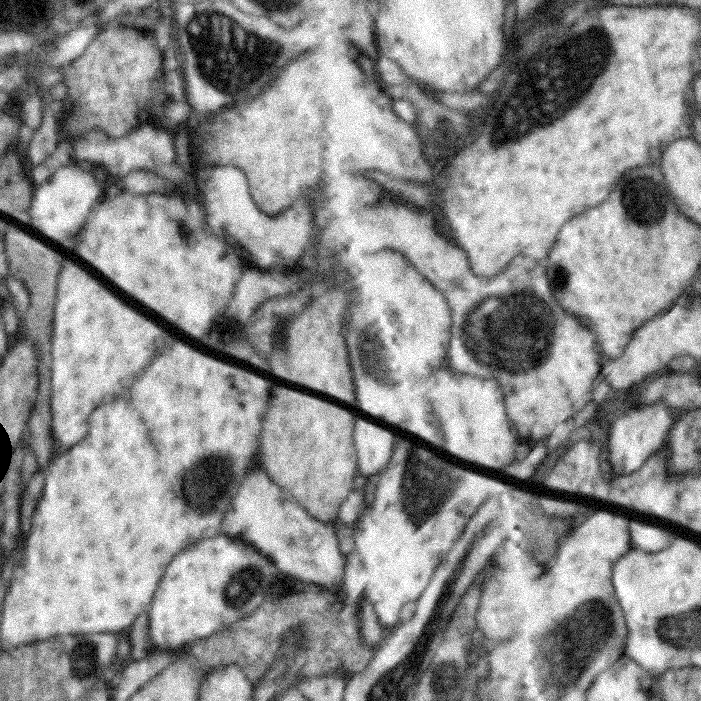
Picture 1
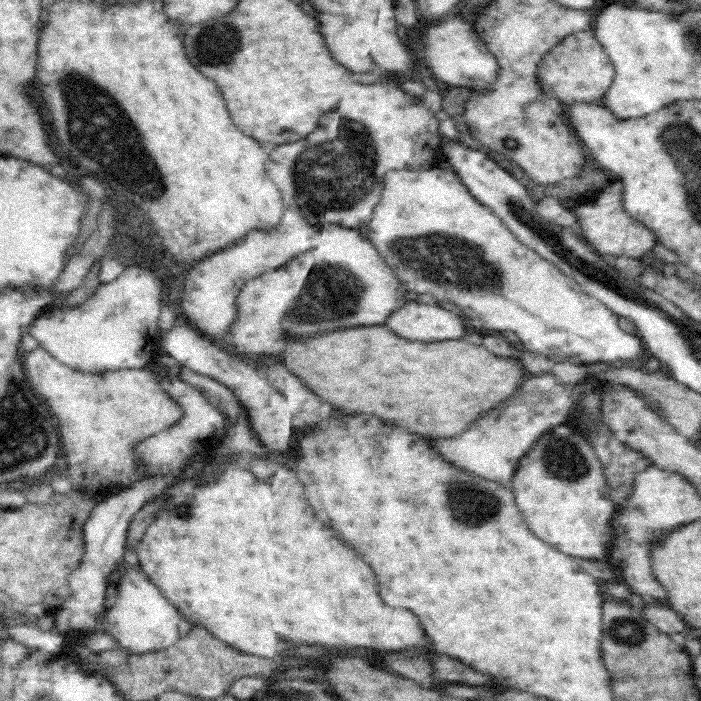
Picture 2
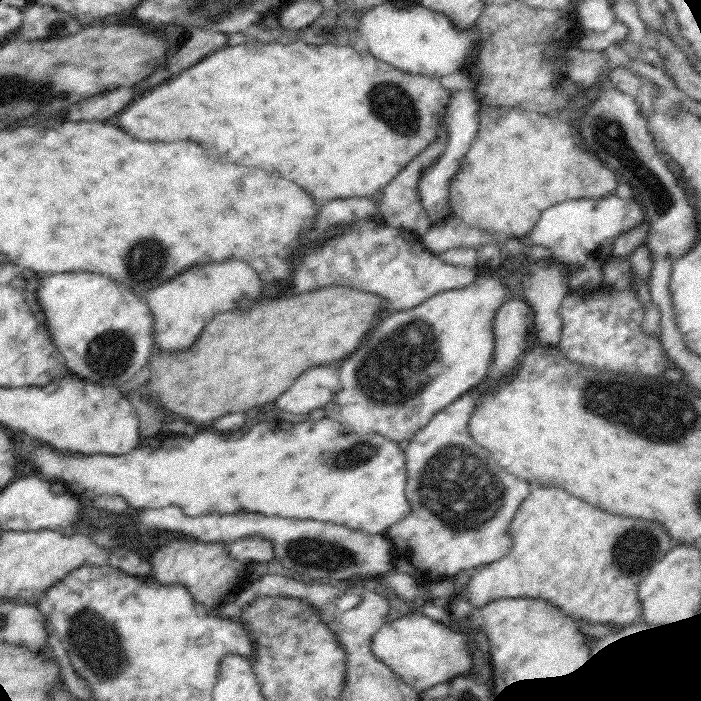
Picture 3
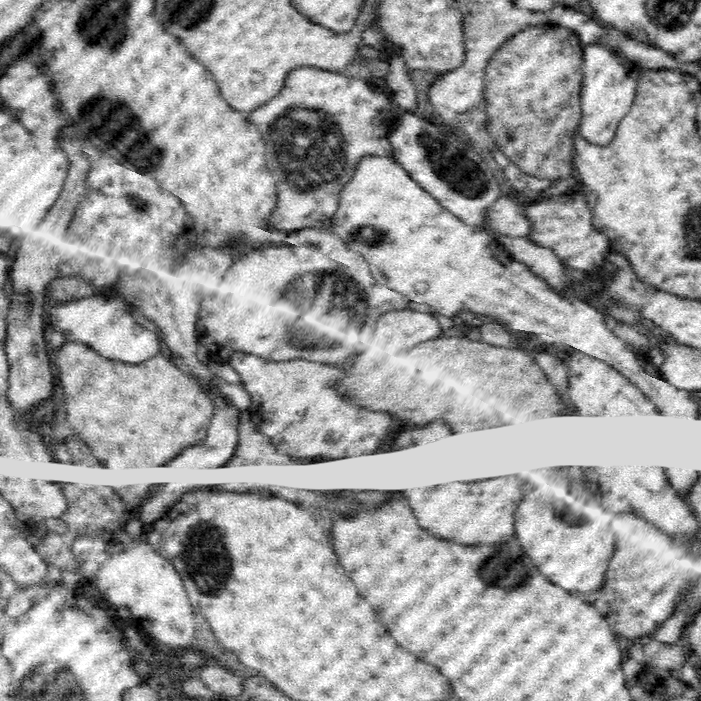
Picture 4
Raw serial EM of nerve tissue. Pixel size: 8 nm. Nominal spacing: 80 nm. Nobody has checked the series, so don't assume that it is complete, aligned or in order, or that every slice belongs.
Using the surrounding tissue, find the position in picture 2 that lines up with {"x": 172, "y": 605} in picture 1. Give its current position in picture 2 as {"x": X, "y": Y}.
{"x": 578, "y": 538}

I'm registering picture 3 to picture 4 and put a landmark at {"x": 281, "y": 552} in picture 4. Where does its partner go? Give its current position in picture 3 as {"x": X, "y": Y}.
{"x": 331, "y": 151}

